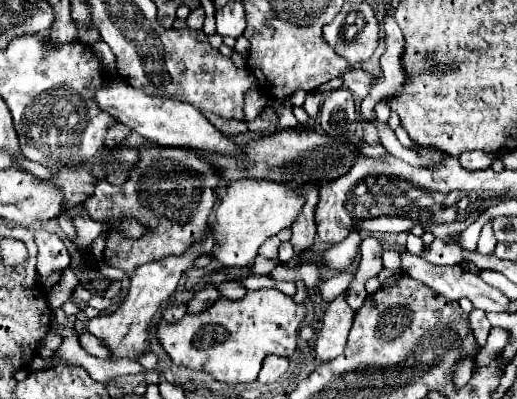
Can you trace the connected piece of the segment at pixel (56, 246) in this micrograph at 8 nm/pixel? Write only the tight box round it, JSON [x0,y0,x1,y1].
[35,231,69,279]

